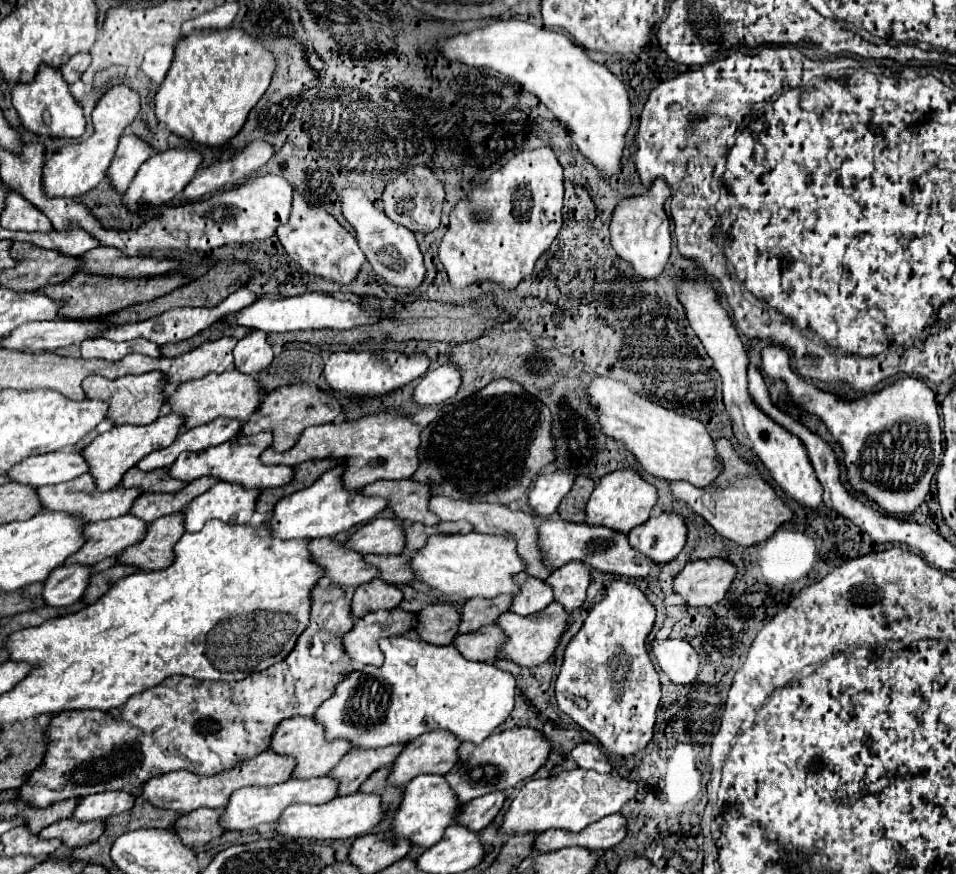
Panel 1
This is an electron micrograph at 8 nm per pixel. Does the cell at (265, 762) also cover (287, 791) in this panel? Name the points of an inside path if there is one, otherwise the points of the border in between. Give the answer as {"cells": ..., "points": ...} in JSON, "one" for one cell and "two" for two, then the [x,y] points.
{"cells":"two","points":[[222,809],[229,803],[233,792],[236,792],[239,788],[247,786],[269,787],[273,784],[287,782],[292,777]]}

